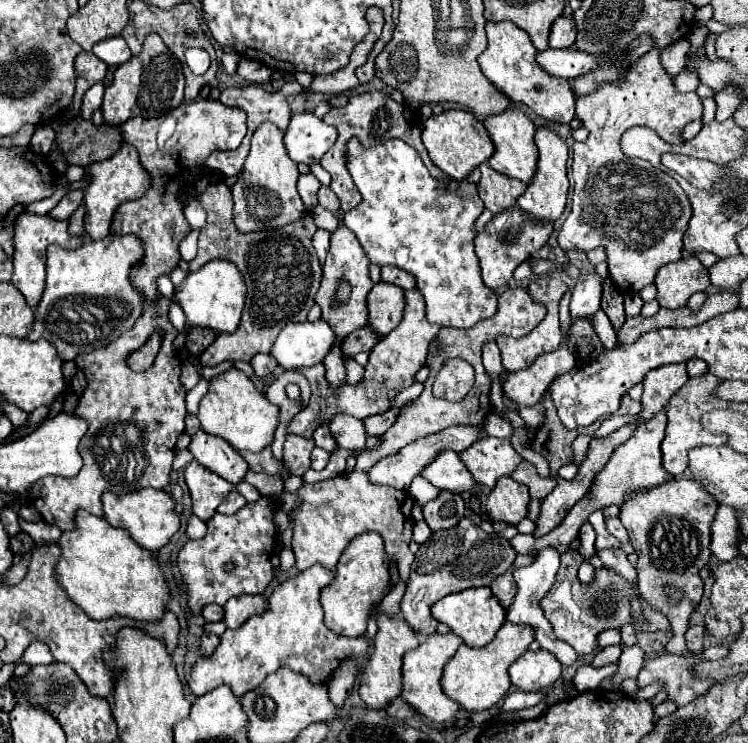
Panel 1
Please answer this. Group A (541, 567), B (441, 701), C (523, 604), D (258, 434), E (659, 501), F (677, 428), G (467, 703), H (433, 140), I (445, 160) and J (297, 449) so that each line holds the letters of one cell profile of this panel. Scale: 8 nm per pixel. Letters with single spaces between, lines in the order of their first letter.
A C
B
D
E
F
G
H I
J

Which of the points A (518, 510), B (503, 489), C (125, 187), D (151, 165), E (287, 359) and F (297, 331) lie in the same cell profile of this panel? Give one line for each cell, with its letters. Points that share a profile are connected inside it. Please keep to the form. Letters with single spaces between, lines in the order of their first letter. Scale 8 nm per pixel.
A B
C
D
E F

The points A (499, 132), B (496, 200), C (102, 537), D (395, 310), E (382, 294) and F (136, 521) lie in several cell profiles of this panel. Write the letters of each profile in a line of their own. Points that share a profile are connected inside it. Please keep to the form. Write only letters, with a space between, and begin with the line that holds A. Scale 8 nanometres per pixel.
A
B
C
D E
F

